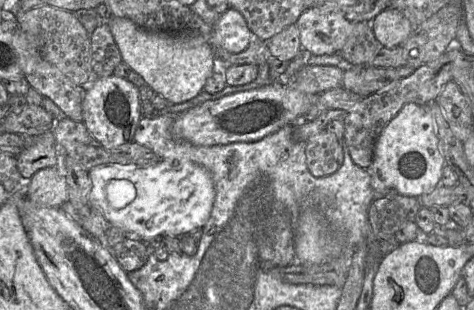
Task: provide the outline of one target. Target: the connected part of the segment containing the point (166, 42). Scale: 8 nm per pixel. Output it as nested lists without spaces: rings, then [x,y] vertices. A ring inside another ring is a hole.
[[[111,16],[106,21],[122,61],[140,74],[155,93],[162,95],[171,104],[185,103],[200,94],[208,77],[218,67],[211,44],[201,36],[149,31],[125,17]]]

